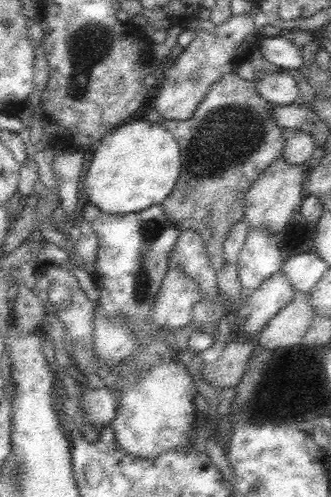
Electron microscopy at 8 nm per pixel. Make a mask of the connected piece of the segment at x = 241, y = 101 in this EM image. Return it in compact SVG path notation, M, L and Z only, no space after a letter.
M236 71L221 74L207 90L203 99L199 102L193 115L185 121L169 120L154 109L145 109L145 119L151 123L159 123L175 136L179 149L181 149L181 169L177 183L167 199L161 203L161 210L165 212L167 220L173 222L179 230L193 230L202 237L209 266L217 271L223 267L225 255L223 245L227 234L245 217L245 195L256 179L283 155L284 136L283 129L273 119L273 104L265 101L259 95L255 81L241 78Z

